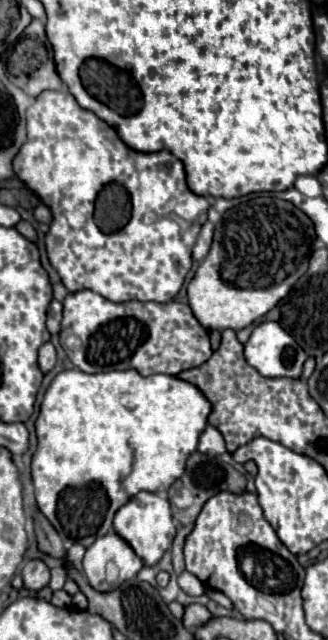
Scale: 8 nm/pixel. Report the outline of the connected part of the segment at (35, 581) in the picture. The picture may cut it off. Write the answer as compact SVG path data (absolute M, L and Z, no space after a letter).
M28 560L22 568L22 580L24 580L26 590L38 592L44 586L48 586L50 570L46 568L46 564L42 560Z

